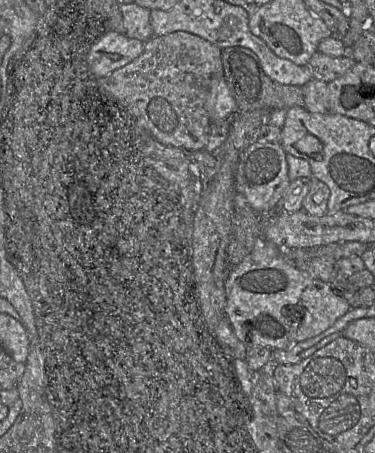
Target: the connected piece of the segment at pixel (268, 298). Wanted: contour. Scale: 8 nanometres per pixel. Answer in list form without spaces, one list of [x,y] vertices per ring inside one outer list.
[[[263,238],[258,240],[253,251],[240,264],[231,268],[226,280],[226,319],[237,338],[248,348],[288,350],[323,333],[351,308],[327,283],[302,271],[284,250]]]

